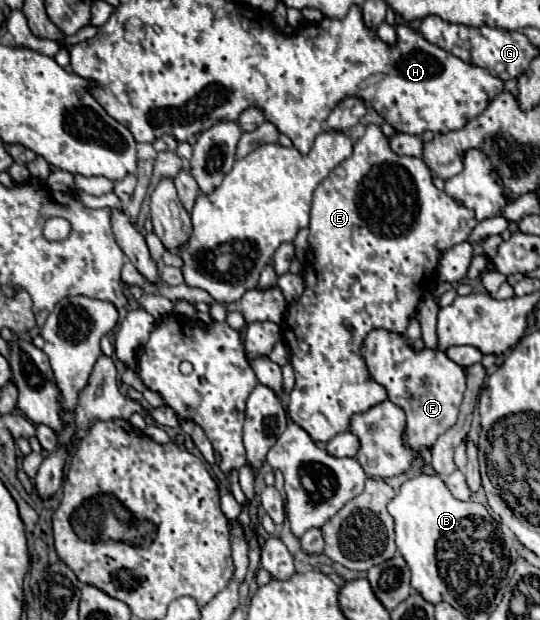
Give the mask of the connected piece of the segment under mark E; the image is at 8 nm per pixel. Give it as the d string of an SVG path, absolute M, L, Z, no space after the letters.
M369 124L367 132L363 138L359 138L353 146L353 154L341 162L313 192L313 204L311 204L311 224L309 224L309 266L315 270L317 282L305 282L305 290L299 296L299 300L291 306L287 318L281 324L283 330L283 340L287 344L287 348L291 348L291 366L295 370L295 386L288 396L288 413L290 418L295 422L299 422L299 426L315 440L315 442L329 442L333 436L349 430L351 424L351 416L355 414L363 414L367 412L371 406L387 400L387 392L385 386L377 384L365 364L365 358L361 354L361 344L365 340L365 336L373 330L373 328L385 328L389 332L405 332L409 320L415 316L417 304L421 302L421 298L431 290L433 286L433 274L437 268L437 260L439 254L459 242L465 242L467 236L471 234L471 230L477 226L477 220L473 218L473 212L469 212L467 208L455 204L443 190L435 188L431 182L431 172L427 168L427 164L421 158L413 158L413 156L399 156L389 148L389 138L381 132L381 128L377 124Z

